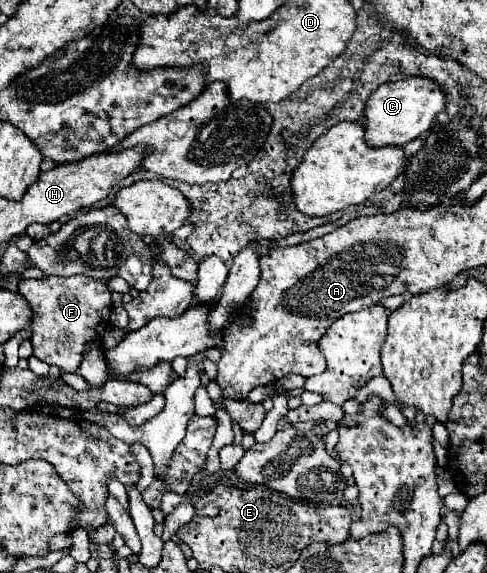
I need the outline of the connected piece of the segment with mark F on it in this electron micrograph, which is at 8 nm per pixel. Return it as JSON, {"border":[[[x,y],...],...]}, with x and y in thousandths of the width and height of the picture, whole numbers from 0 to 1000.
{"border":[[[168,480],[90,483],[49,487],[37,494],[37,504],[70,543],[70,578],[62,588],[70,620],[99,637],[123,640],[127,647],[156,647],[172,609],[181,609],[193,592],[201,595],[209,578],[222,571],[226,508],[218,490],[197,490]]]}

